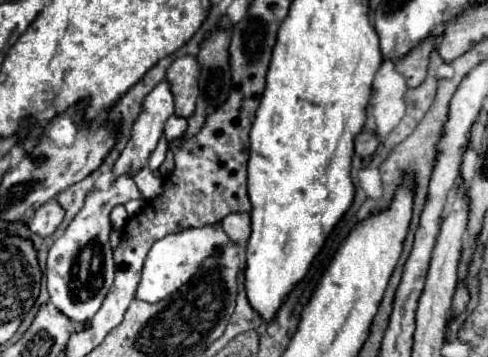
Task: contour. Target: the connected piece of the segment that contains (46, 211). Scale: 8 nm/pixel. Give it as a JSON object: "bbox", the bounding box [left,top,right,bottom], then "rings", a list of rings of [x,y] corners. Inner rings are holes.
{"bbox":[29,200,65,238],"rings":[[[51,200],[51,202],[43,204],[35,212],[35,216],[31,218],[29,226],[31,226],[31,230],[35,234],[39,234],[39,236],[45,238],[45,236],[51,236],[57,230],[57,226],[63,222],[63,218],[65,218],[63,206],[57,200]]]}

